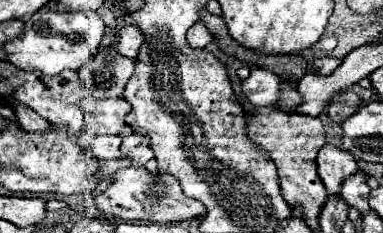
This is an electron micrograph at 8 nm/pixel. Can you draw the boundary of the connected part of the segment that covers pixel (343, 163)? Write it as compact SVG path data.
M327 143L319 149L317 155L317 173L329 193L339 193L341 183L357 171L357 161L349 151Z

